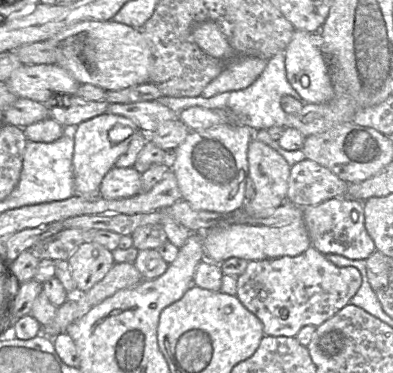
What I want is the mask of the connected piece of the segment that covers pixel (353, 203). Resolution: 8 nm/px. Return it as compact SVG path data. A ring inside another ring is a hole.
M334 197L305 208L303 221L311 245L324 255L337 254L352 260L366 260L376 249L365 229L363 202L349 197Z

